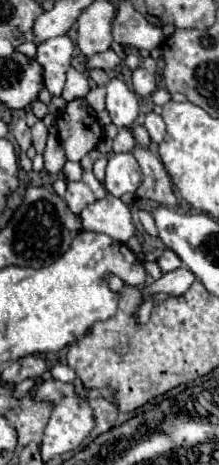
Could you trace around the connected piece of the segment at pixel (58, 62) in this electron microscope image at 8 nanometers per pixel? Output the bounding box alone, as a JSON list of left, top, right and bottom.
[37,36,73,96]

